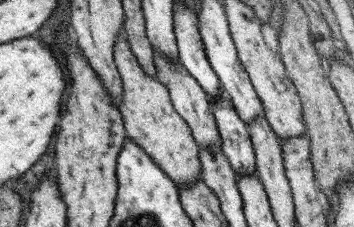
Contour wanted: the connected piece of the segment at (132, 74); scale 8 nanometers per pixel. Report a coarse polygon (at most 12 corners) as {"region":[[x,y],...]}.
{"region":[[123,29],[114,59],[127,137],[178,187],[201,178],[199,147],[169,89]]}

